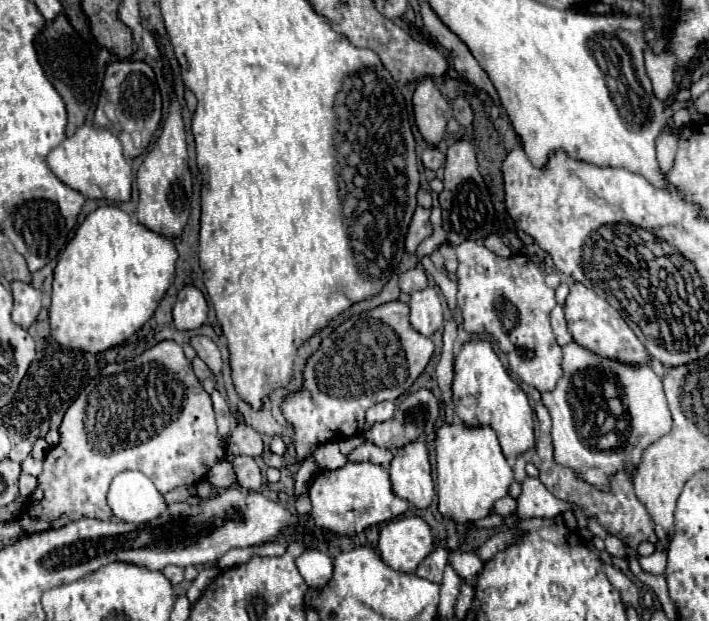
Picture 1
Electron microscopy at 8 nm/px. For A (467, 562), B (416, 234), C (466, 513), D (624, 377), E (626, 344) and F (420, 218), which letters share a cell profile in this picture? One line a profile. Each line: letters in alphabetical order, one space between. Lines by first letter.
A
B F
C
D
E

